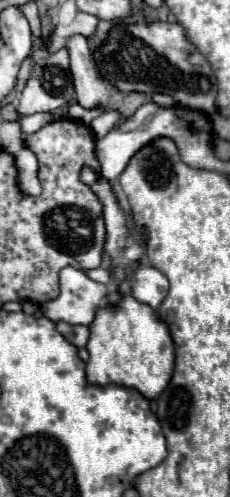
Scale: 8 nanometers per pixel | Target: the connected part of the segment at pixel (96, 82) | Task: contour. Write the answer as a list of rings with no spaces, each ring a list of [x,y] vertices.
[[[73,35],[67,39],[67,49],[71,57],[77,103],[85,109],[111,109],[111,93],[95,69],[89,41],[83,35]]]

